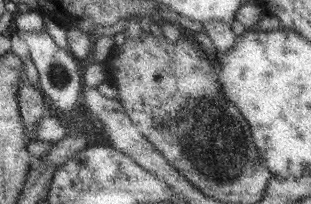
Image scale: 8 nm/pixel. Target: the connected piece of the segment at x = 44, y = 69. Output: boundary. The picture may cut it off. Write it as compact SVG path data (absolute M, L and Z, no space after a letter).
M43 28L37 33L27 33L21 30L16 32L25 43L29 46L29 55L31 61L35 64L40 77L40 91L45 93L55 105L62 109L63 112L74 109L79 95L81 95L81 73L77 68L77 60L69 49L59 47L47 28Z

